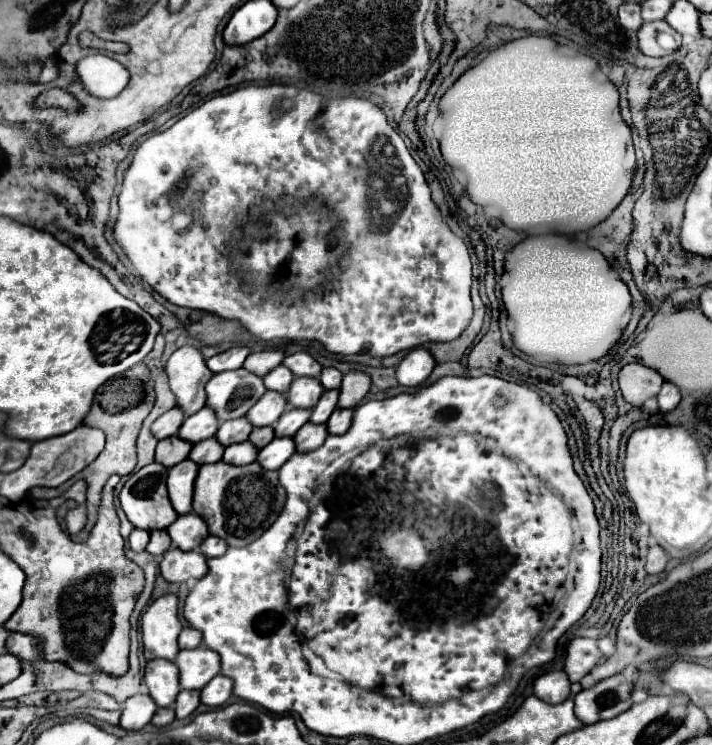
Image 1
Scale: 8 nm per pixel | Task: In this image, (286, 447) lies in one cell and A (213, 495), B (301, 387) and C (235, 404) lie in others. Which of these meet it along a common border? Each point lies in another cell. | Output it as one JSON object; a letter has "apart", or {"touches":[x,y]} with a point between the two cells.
{"A":{"touches":[264,467]},"B":"apart","C":"apart"}

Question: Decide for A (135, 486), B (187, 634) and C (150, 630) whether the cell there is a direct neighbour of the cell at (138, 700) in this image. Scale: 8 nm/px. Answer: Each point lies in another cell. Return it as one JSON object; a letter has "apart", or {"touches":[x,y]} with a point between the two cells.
{"A":"apart","B":"apart","C":"apart"}

